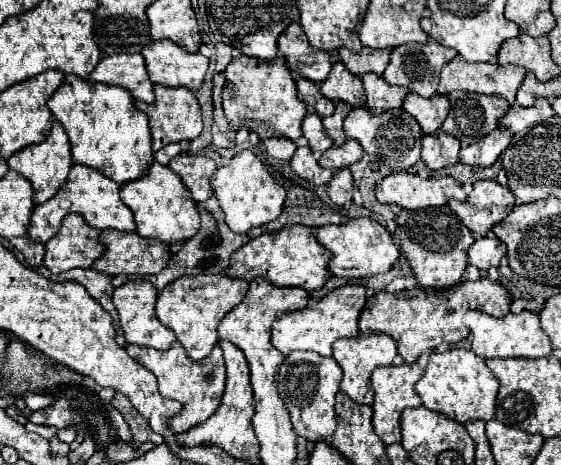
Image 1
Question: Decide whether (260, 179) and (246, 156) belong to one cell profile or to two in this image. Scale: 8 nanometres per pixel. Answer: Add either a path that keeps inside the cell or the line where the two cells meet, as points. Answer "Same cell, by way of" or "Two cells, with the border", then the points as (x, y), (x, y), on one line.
Same cell, by way of (249, 173)

